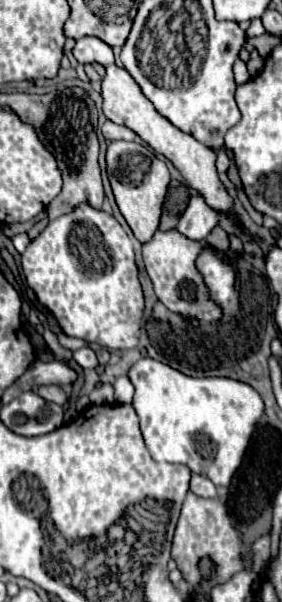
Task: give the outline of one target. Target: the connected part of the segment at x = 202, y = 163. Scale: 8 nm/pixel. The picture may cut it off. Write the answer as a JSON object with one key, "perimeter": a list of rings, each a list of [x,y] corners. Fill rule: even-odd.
{"perimeter":[[[107,66],[107,76],[103,78],[103,112],[105,116],[115,122],[115,124],[123,124],[127,128],[131,128],[133,132],[137,132],[137,136],[141,136],[155,152],[163,154],[167,160],[171,160],[171,164],[183,174],[183,178],[205,198],[205,202],[219,210],[219,212],[229,212],[231,210],[231,198],[225,192],[223,184],[219,182],[217,170],[215,170],[215,152],[207,146],[203,146],[201,142],[197,142],[195,138],[191,138],[191,134],[181,132],[179,128],[171,126],[171,122],[167,122],[167,118],[163,118],[155,106],[143,96],[143,92],[139,90],[137,82],[131,78],[131,74],[127,74],[127,70],[119,68],[119,66]]]}

